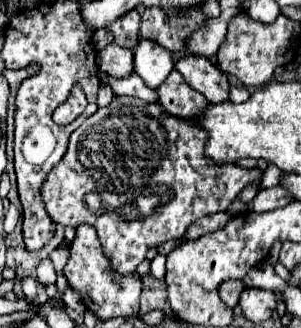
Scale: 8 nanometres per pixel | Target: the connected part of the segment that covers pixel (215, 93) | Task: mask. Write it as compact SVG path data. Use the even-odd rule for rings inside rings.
M186 55L176 61L176 71L186 79L186 83L202 93L208 103L222 103L228 99L228 79L226 75L212 65L206 57Z

